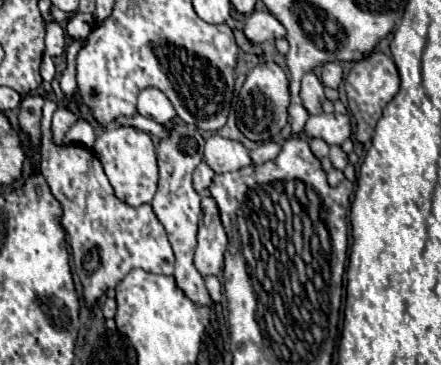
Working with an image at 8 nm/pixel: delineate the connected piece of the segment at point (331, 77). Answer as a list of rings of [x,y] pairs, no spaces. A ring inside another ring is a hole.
[[[327,62],[323,64],[321,70],[321,82],[329,88],[339,88],[339,84],[343,82],[343,68],[337,62]]]

